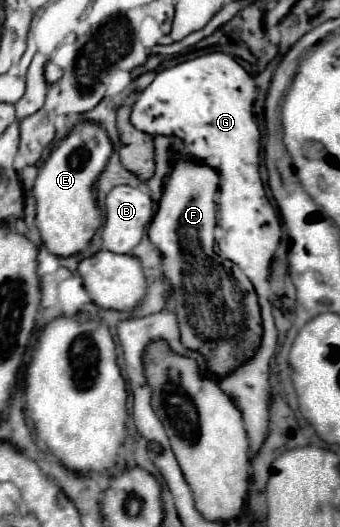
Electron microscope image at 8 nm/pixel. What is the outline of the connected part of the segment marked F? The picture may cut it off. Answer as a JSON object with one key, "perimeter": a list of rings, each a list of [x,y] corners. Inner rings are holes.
{"perimeter":[[[176,162],[164,184],[160,208],[148,228],[148,238],[162,254],[164,278],[170,282],[170,294],[176,302],[174,312],[178,316],[182,344],[186,350],[204,356],[210,374],[224,378],[258,352],[262,342],[262,316],[252,282],[238,266],[218,258],[214,252],[216,190],[216,170],[198,162]]]}

